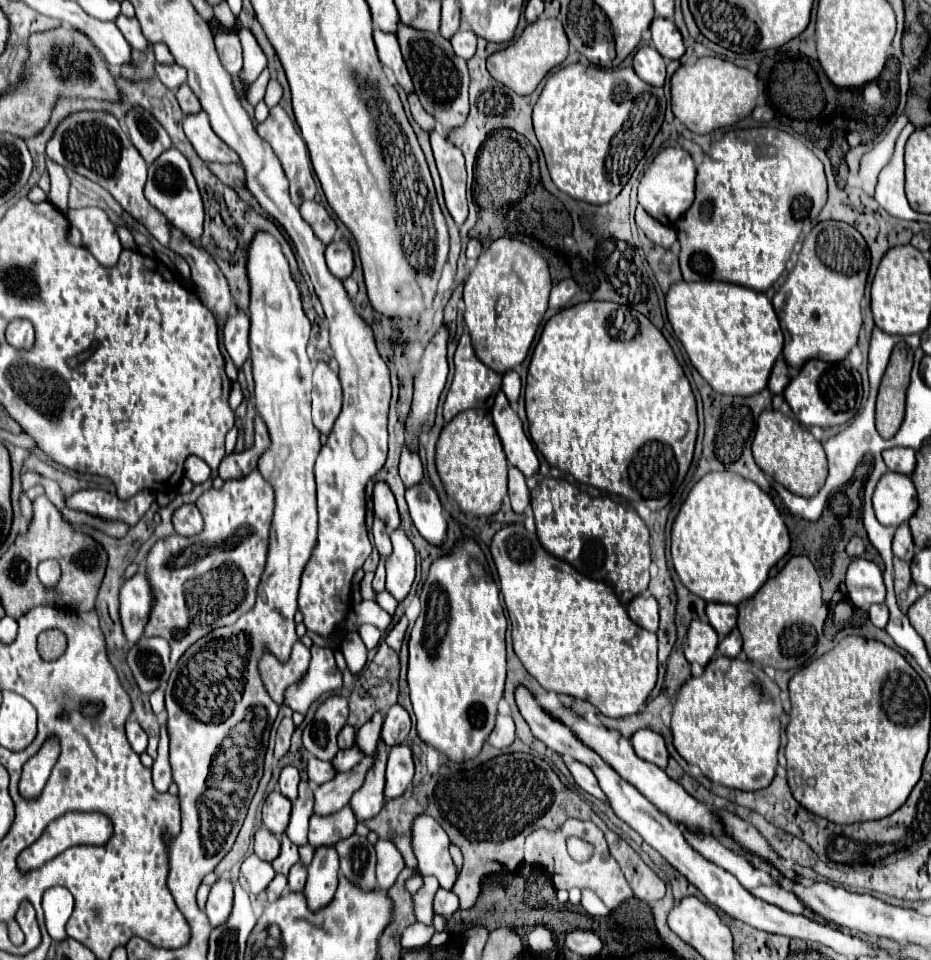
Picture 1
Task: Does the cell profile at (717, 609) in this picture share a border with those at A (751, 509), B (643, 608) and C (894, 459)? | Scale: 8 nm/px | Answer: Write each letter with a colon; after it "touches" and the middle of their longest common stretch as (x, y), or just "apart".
A: touches (722, 602)
B: apart
C: apart

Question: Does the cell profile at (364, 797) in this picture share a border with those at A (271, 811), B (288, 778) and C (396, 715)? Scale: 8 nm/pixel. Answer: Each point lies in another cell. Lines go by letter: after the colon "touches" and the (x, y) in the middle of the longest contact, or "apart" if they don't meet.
A: apart
B: apart
C: touches (384, 743)

